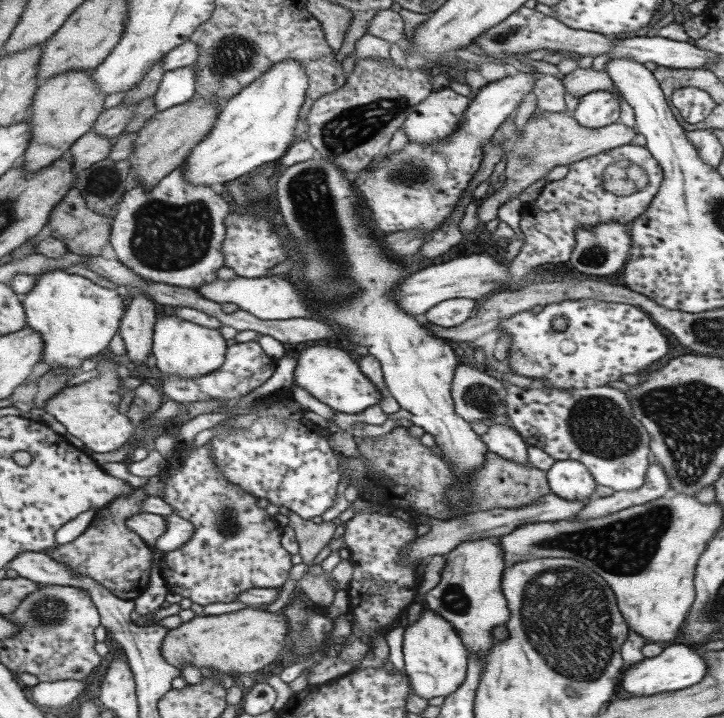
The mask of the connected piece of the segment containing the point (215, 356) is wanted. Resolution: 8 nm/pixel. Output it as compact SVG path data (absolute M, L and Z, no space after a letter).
M172 314L156 318L152 336L152 354L163 374L176 374L180 378L206 376L224 364L226 350L228 344L219 329L206 328Z

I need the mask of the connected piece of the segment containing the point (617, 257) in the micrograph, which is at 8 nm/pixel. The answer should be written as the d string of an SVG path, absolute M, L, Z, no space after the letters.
M608 222L607 224L598 224L596 228L590 230L576 230L576 246L572 250L569 258L570 264L584 274L592 276L608 277L609 274L618 272L624 266L624 263L630 256L630 238L629 227L620 224L620 222Z

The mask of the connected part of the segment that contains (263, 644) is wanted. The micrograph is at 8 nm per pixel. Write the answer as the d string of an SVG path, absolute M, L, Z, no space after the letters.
M249 606L236 612L221 615L200 614L192 620L182 623L178 628L170 629L162 643L162 656L170 666L182 670L184 664L192 664L194 668L201 669L205 673L224 673L228 676L238 678L238 674L246 676L258 674L264 666L268 666L276 655L286 645L286 620L282 612L272 613L261 610L259 606Z

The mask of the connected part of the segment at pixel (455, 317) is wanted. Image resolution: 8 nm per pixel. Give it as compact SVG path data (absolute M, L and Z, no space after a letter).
M449 298L426 310L422 320L442 327L460 326L470 318L474 308L474 299Z

